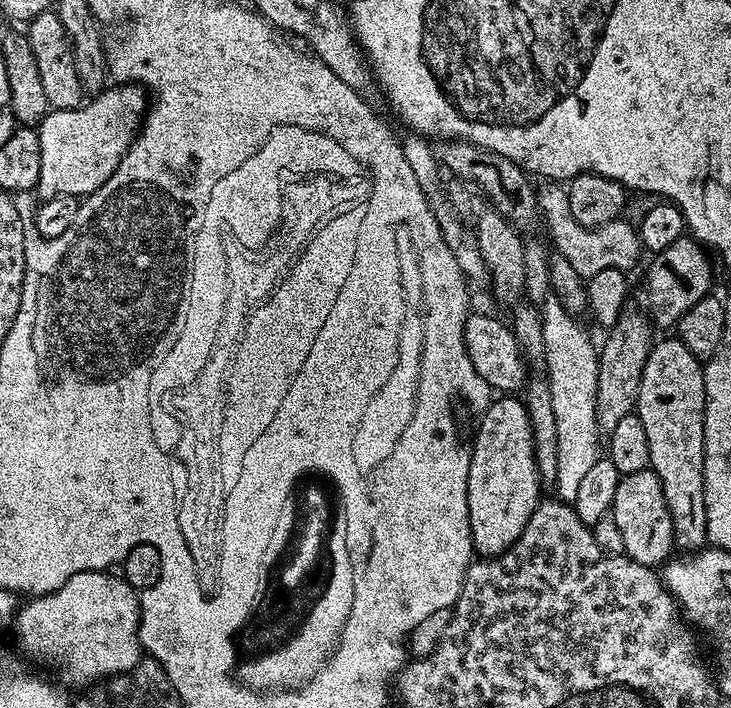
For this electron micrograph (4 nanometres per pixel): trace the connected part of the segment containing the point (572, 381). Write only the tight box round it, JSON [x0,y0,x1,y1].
[542,298,602,503]

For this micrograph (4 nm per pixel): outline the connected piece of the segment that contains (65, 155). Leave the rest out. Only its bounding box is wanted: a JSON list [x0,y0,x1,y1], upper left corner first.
[34,82,150,201]

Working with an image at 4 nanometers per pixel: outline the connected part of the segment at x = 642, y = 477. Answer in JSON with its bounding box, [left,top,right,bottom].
[610,467,673,568]

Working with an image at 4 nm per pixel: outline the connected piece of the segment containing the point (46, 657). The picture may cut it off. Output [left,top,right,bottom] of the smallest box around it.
[14,571,142,690]

